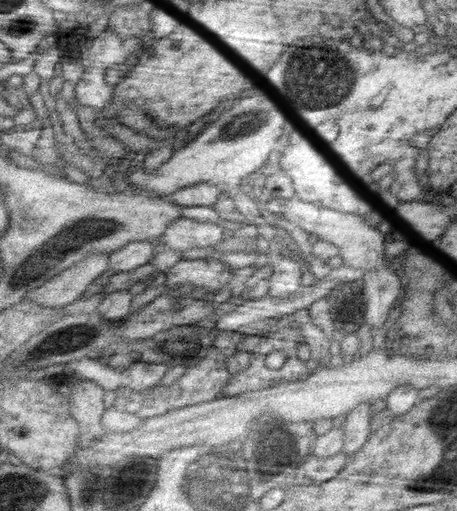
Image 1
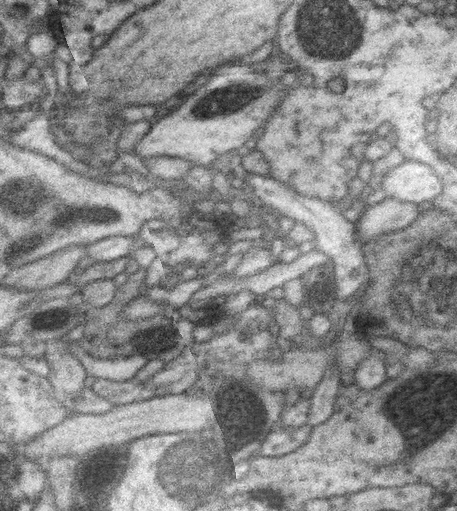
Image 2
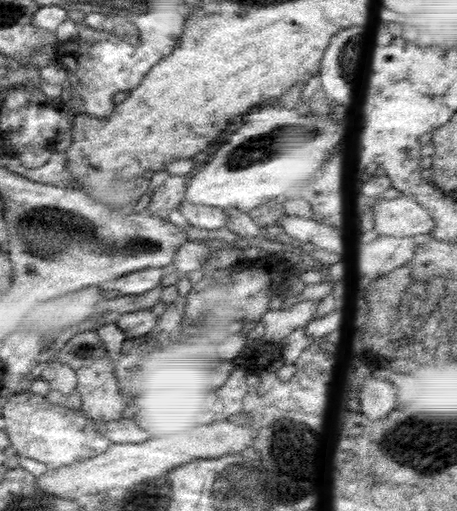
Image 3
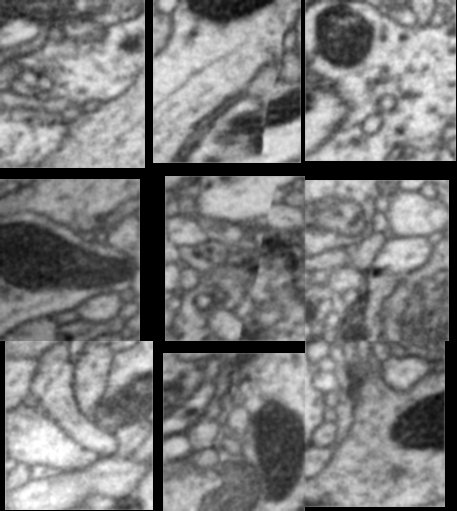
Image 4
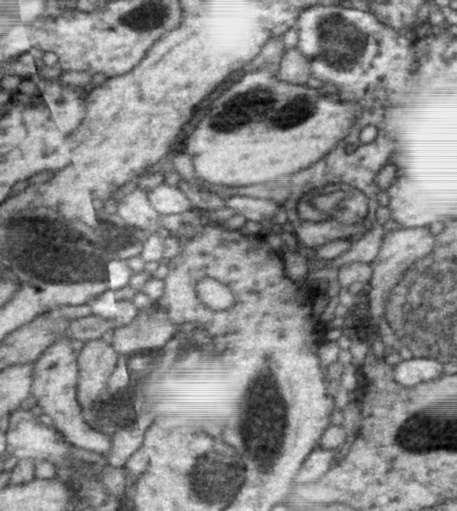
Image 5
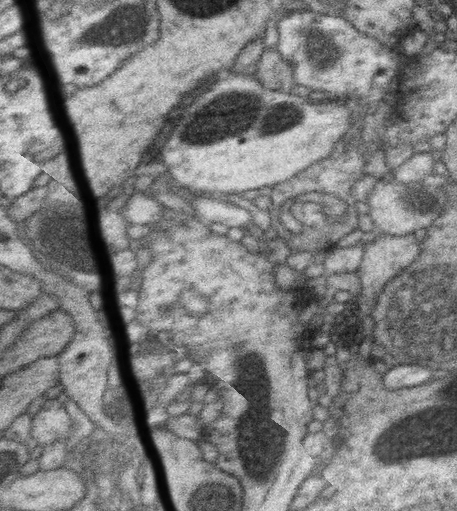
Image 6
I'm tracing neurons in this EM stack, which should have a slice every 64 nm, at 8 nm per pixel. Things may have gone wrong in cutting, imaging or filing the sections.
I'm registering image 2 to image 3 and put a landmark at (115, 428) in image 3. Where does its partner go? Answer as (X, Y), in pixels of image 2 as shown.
(76, 398)

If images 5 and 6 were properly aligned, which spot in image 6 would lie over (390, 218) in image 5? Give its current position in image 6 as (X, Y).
(374, 225)

